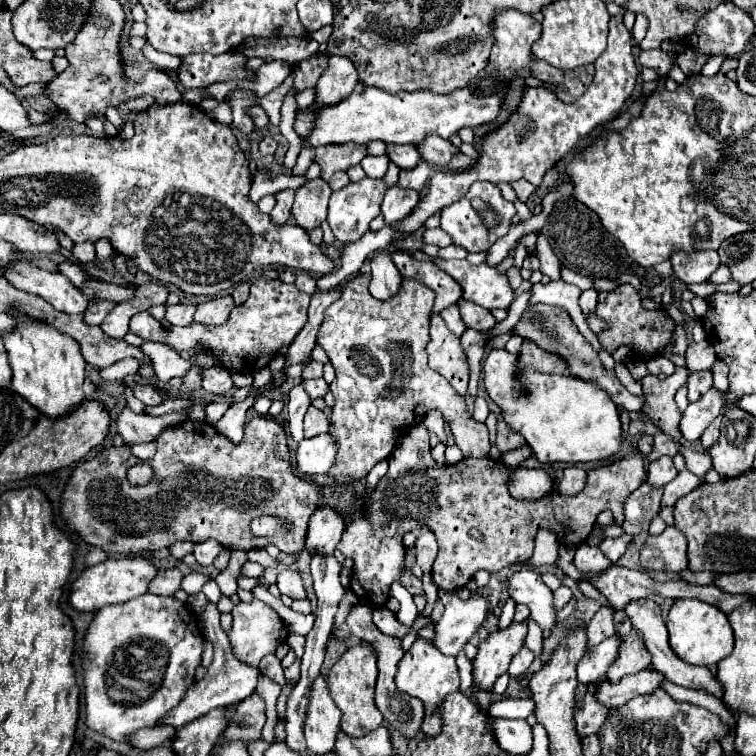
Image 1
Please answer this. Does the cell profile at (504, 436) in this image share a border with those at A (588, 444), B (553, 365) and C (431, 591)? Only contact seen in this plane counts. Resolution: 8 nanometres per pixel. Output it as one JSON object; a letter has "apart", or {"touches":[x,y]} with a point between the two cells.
{"A":{"touches":[513,428]},"B":"apart","C":"apart"}

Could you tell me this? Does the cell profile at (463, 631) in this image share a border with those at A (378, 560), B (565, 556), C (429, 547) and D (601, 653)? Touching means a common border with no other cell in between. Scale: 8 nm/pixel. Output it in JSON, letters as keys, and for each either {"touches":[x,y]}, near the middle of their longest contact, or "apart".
{"A":{"touches":[446,591]},"B":"apart","C":"apart","D":"apart"}

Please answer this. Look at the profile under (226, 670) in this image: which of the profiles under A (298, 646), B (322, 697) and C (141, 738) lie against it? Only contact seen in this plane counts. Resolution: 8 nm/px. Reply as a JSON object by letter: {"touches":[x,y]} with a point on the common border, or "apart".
{"A":"apart","B":"apart","C":{"touches":[169,724]}}

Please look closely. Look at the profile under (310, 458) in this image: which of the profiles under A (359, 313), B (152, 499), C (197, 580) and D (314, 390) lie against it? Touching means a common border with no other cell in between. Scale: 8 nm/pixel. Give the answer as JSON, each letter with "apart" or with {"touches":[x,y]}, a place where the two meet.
{"A":{"touches":[337,449]},"B":{"touches":[299,474]},"C":"apart","D":"apart"}

